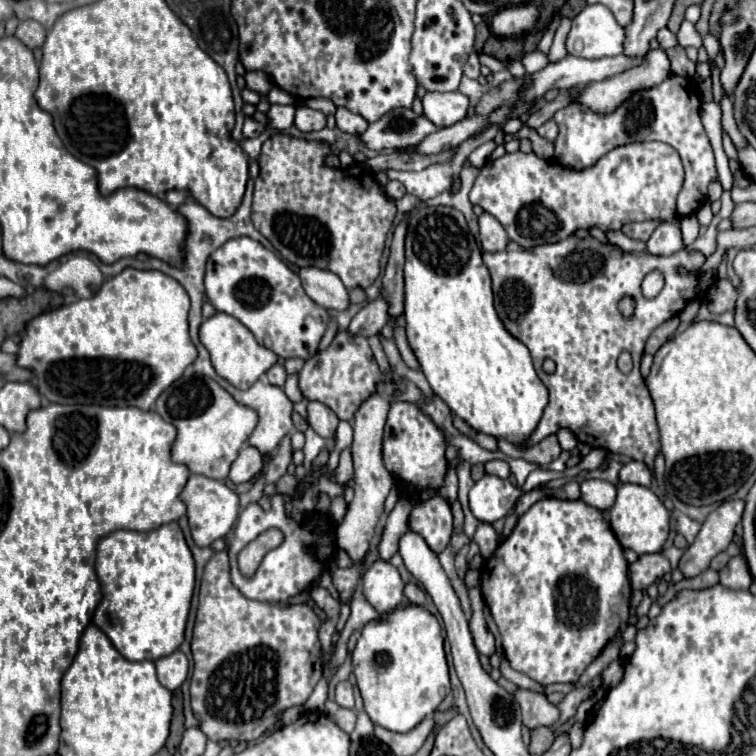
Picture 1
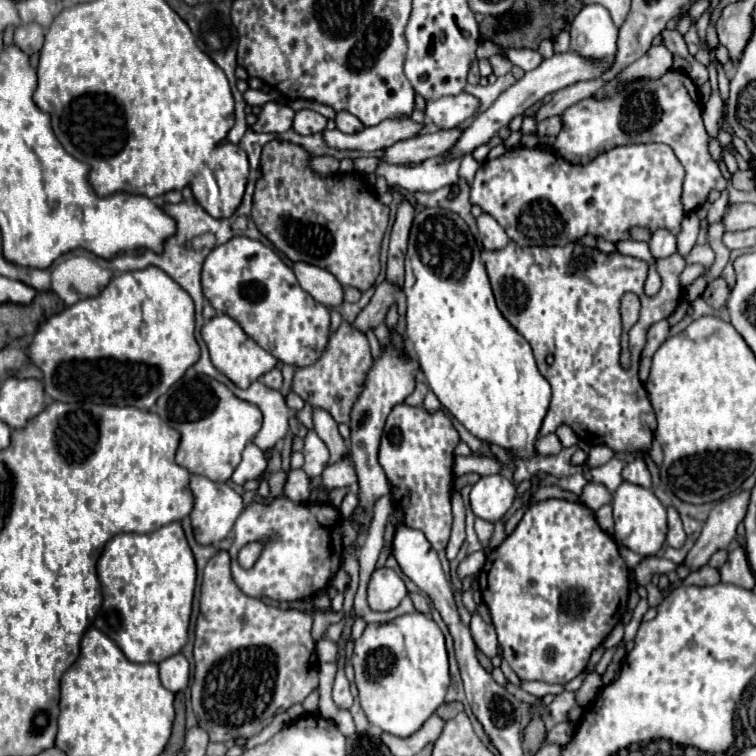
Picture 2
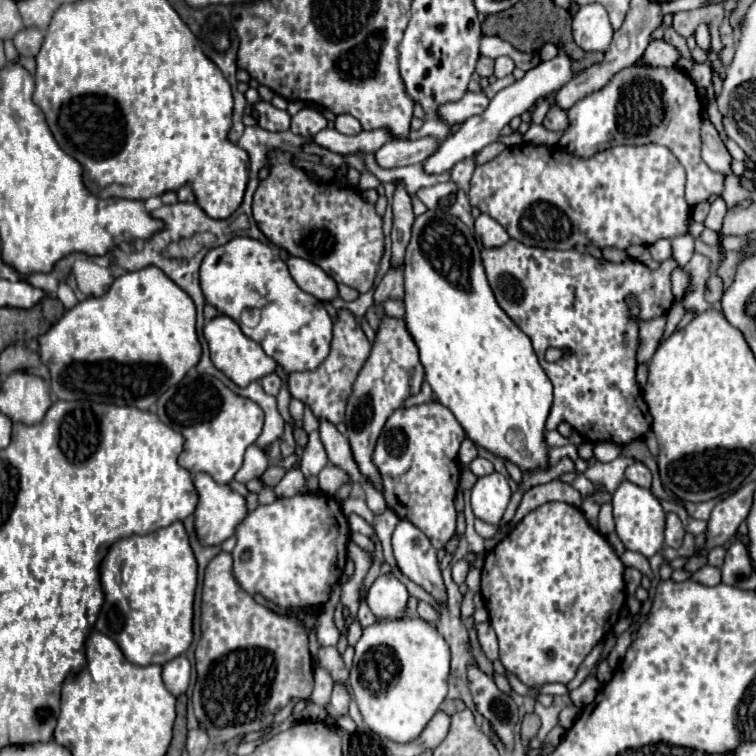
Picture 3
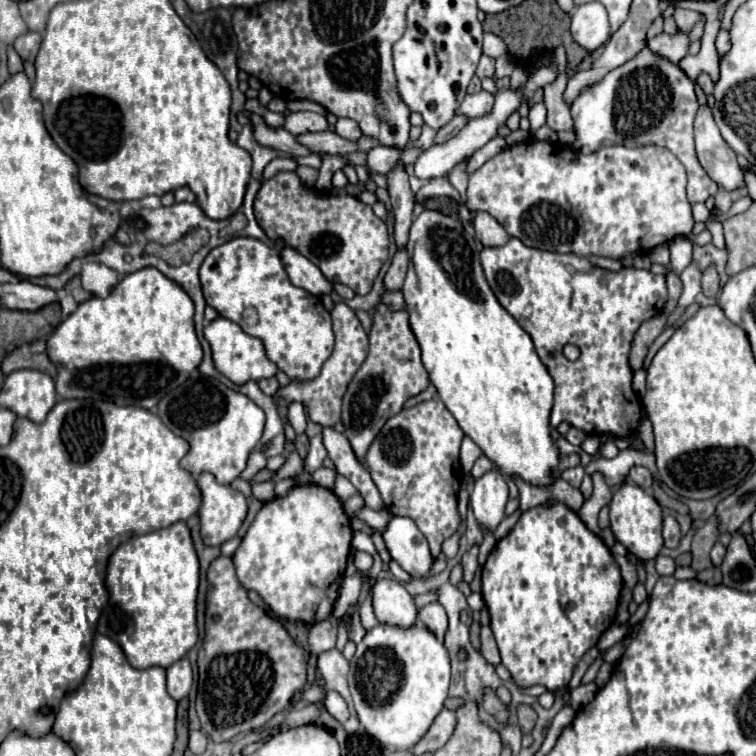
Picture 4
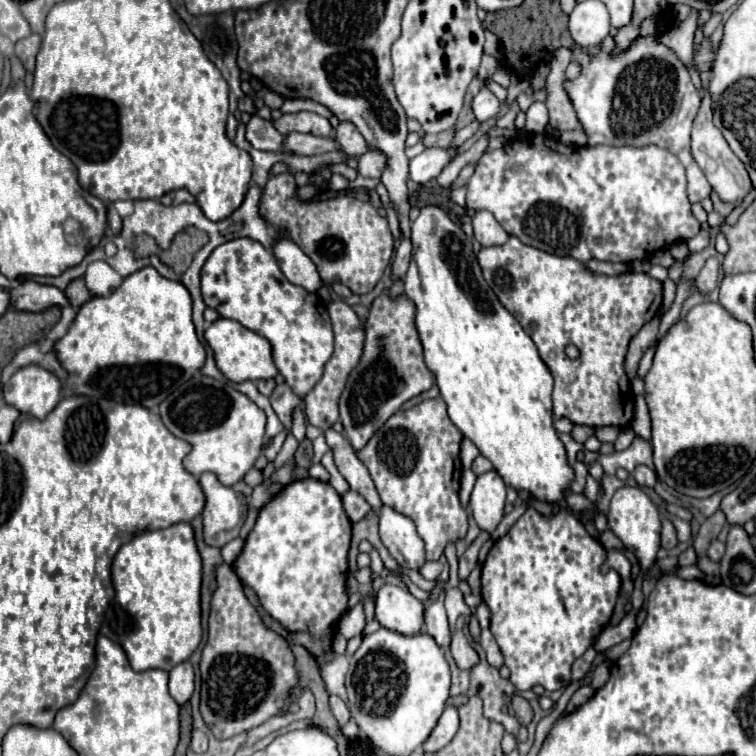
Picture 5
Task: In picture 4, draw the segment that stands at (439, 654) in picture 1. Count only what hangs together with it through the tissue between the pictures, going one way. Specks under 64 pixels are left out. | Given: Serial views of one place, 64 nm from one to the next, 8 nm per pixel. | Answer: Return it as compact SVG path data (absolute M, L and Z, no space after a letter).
M420 622L412 628L378 624L356 646L348 682L366 732L394 750L408 750L426 734L448 698L450 656L434 632Z

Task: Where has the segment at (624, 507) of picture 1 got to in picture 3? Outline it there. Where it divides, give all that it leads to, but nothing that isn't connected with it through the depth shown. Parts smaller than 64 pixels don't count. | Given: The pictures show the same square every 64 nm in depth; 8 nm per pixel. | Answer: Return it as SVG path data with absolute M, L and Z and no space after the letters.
M624 480L618 490L612 496L614 506L614 522L616 522L616 534L622 540L622 544L632 550L640 552L646 558L652 558L664 544L664 520L666 514L660 506L660 500L646 488L640 488L628 480Z

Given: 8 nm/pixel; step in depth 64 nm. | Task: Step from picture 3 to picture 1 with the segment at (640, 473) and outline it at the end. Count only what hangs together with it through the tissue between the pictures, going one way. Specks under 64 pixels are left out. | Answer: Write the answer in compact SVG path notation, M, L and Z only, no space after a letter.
M628 462L622 466L620 476L618 476L620 484L632 482L632 484L640 484L640 486L650 486L652 482L652 472L648 470L648 466L644 462Z

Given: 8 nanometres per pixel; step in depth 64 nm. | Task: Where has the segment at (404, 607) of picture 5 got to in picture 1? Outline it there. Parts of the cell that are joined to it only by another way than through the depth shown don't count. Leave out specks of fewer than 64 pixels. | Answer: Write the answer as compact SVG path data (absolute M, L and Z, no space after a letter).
M376 558L362 576L362 592L372 608L384 614L394 610L402 602L404 582L390 562Z

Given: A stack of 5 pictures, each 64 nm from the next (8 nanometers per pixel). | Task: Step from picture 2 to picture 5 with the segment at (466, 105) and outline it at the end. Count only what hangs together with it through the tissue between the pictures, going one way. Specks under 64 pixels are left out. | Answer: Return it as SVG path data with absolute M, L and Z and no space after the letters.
M482 88L474 96L474 100L472 100L470 106L472 106L472 112L474 112L474 116L476 116L478 122L484 122L488 118L494 118L498 114L498 110L500 110L498 98L488 88Z

